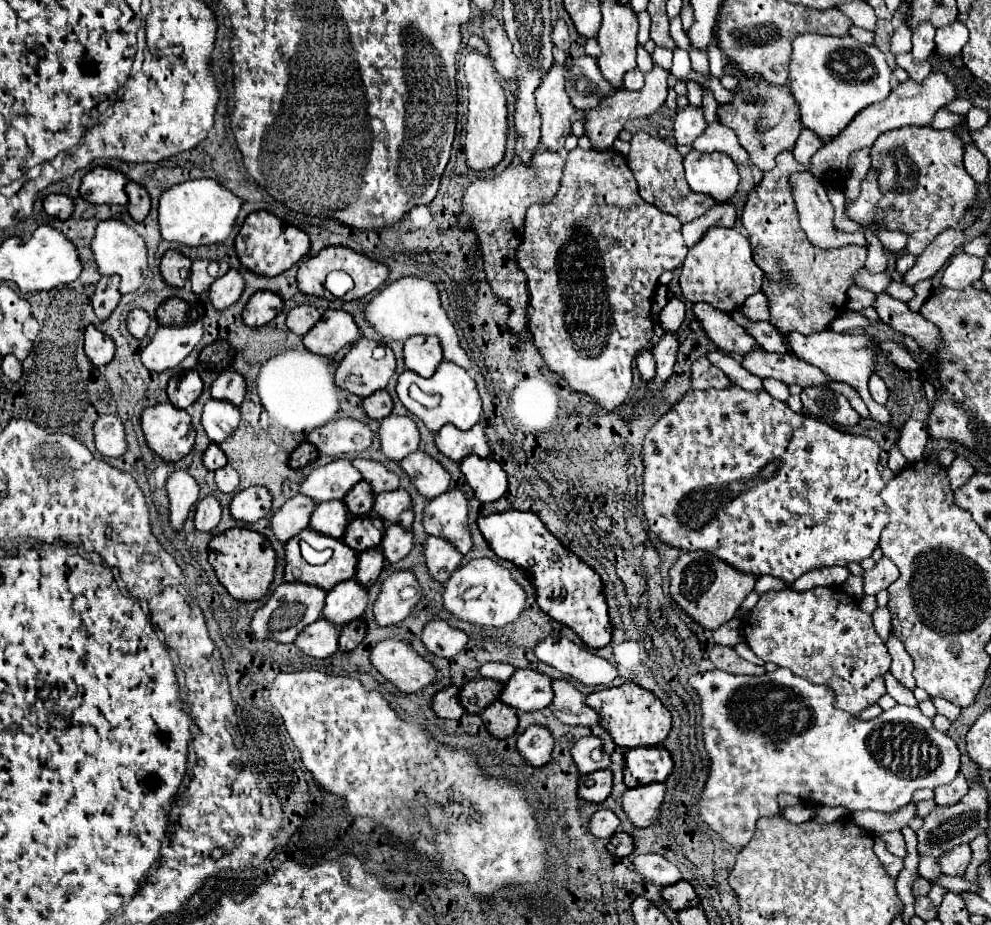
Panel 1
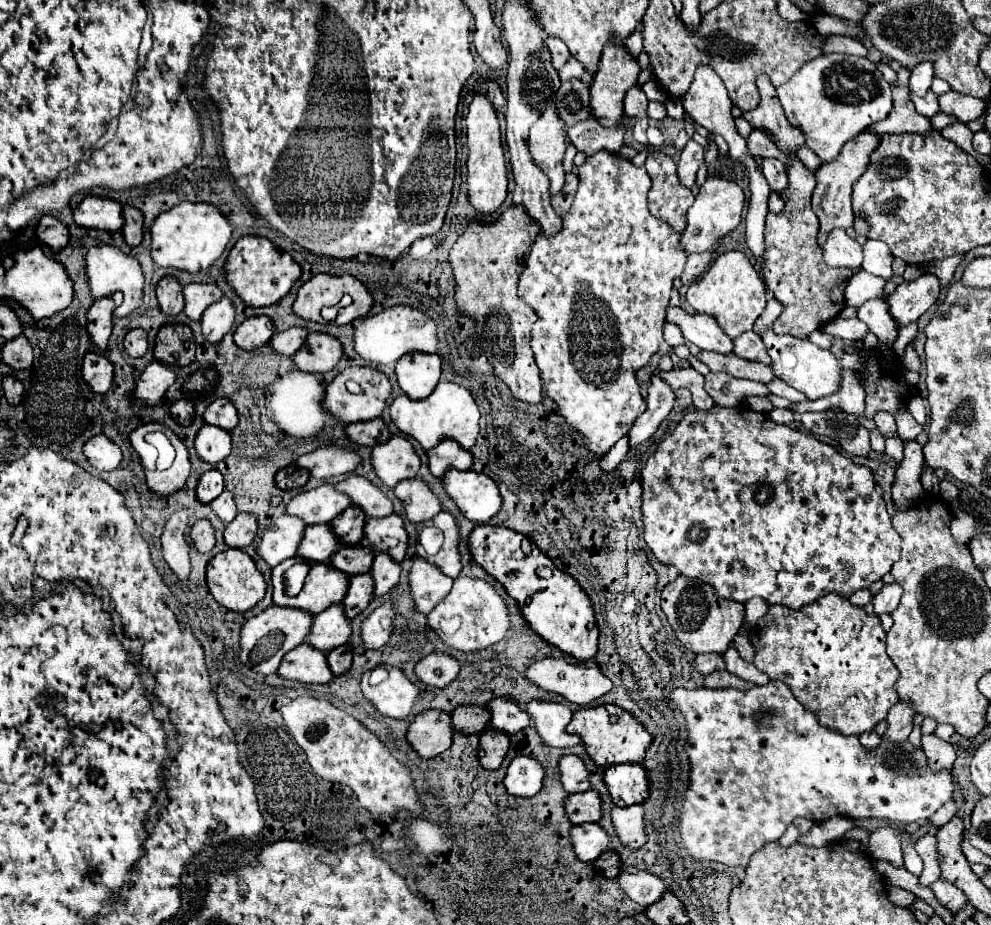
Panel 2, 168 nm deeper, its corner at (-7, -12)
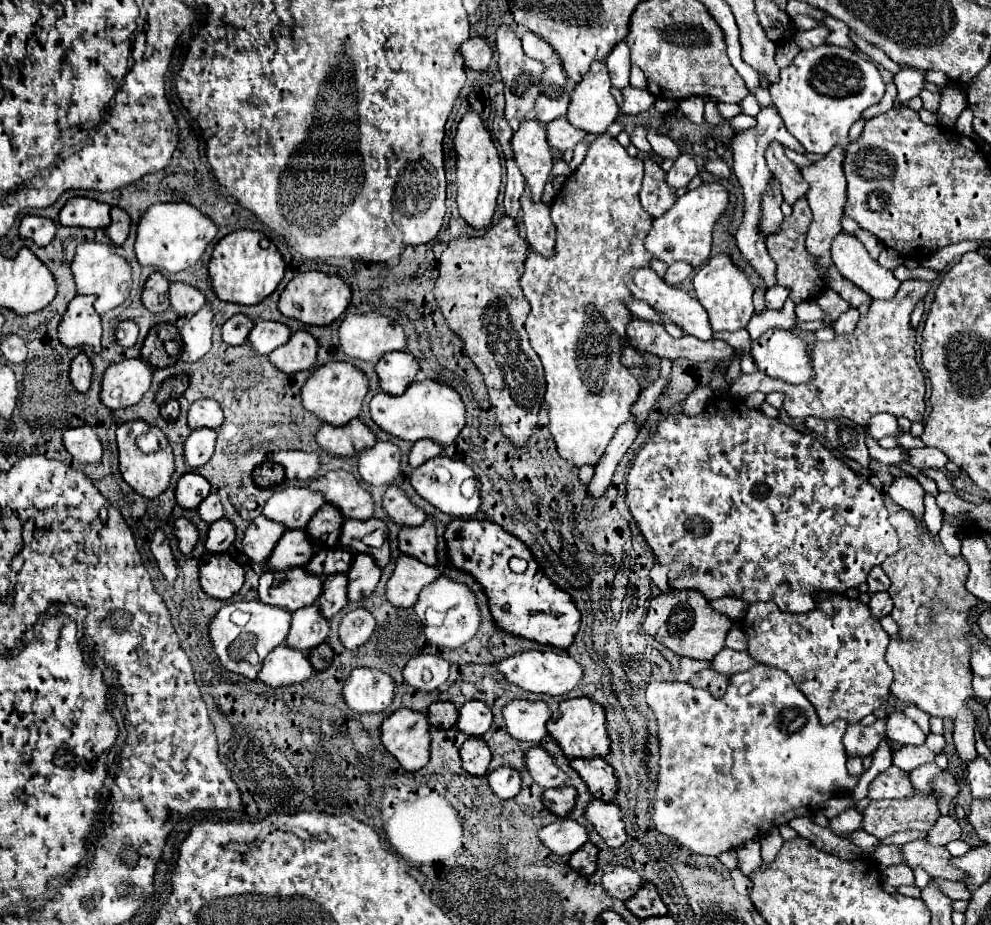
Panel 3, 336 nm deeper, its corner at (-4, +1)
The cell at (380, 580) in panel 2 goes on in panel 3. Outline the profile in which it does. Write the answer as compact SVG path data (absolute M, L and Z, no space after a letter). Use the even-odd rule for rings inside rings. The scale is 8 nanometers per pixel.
M357 553L349 569L349 601L359 601L373 593L381 579L381 567L367 553Z

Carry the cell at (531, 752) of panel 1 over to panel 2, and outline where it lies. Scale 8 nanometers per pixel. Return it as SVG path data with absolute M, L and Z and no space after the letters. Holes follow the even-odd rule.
M516 756L504 776L504 788L510 796L532 798L542 788L542 778L544 770L534 758Z

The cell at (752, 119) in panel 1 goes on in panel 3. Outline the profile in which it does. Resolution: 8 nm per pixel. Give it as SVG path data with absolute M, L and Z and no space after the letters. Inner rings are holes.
M773 141L767 151L765 151L765 159L767 159L767 167L771 169L773 177L779 181L781 185L781 193L783 193L783 199L793 205L799 197L805 195L807 191L807 183L805 179L801 177L799 169L795 163L791 163L785 153L783 153L783 147L781 143Z

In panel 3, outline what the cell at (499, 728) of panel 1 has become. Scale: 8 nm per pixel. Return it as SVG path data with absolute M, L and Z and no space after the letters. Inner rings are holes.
M469 737L461 747L461 759L463 759L463 769L467 773L483 775L491 761L489 745L483 743L483 737Z

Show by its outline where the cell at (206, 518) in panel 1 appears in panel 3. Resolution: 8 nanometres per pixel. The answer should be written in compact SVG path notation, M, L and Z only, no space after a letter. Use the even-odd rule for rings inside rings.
M185 517L175 519L175 535L179 539L179 549L183 553L191 553L193 547L195 547L195 543L199 541L197 527L189 519L185 519Z

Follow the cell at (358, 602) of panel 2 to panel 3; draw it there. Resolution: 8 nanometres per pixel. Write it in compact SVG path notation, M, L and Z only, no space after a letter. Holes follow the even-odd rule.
M335 573L327 577L327 585L323 585L323 597L319 597L321 611L331 619L347 605L347 573Z

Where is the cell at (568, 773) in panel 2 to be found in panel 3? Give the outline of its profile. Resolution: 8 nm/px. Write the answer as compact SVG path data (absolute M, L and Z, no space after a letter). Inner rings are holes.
M533 747L531 751L527 751L527 769L535 783L539 783L545 789L563 787L565 781L569 779L567 773L563 773L557 767L555 757L543 747Z

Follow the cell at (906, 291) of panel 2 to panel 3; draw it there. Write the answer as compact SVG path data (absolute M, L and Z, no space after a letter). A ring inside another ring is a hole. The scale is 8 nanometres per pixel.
M905 279L893 299L875 299L869 305L869 313L859 319L851 337L835 337L835 341L827 343L817 341L811 351L815 381L793 385L757 371L751 375L739 375L729 393L743 399L755 391L781 391L785 393L783 409L793 419L805 419L807 415L821 419L847 417L859 425L867 425L869 417L887 411L895 417L905 415L911 421L921 421L925 413L925 377L915 361L915 329L911 329L909 317L929 289L929 281Z

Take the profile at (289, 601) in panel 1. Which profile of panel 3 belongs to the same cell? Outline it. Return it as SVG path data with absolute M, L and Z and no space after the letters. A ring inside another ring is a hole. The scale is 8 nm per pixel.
M249 601L249 603L225 605L215 615L215 619L211 621L209 635L211 635L211 643L215 647L215 653L221 659L225 669L229 669L233 673L239 673L239 675L245 675L249 679L255 679L261 671L263 659L271 653L271 649L275 649L277 645L281 645L287 639L289 627L291 627L291 611L287 611L283 607L277 607L277 605L267 605L263 601ZM235 609L251 613L251 619L245 627L239 627L231 621L231 613Z

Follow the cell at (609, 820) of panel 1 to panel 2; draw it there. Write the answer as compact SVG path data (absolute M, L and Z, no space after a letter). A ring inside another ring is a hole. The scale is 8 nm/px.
M580 824L570 828L572 850L582 862L594 862L606 850L608 840L608 834L598 824Z

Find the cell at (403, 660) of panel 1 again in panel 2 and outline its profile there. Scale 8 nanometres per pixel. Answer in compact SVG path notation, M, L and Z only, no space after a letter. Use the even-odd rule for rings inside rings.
M388 668L388 678L380 682L378 686L372 686L368 682L368 672L366 672L362 676L360 688L362 688L364 698L382 716L396 718L396 720L408 718L414 702L418 700L418 688L398 668Z

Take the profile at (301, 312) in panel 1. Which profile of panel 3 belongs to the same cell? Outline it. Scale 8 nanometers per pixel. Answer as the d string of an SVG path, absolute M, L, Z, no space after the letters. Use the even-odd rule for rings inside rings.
M257 321L253 331L249 333L249 341L253 349L261 355L269 355L273 349L287 343L291 337L291 327L279 321Z

